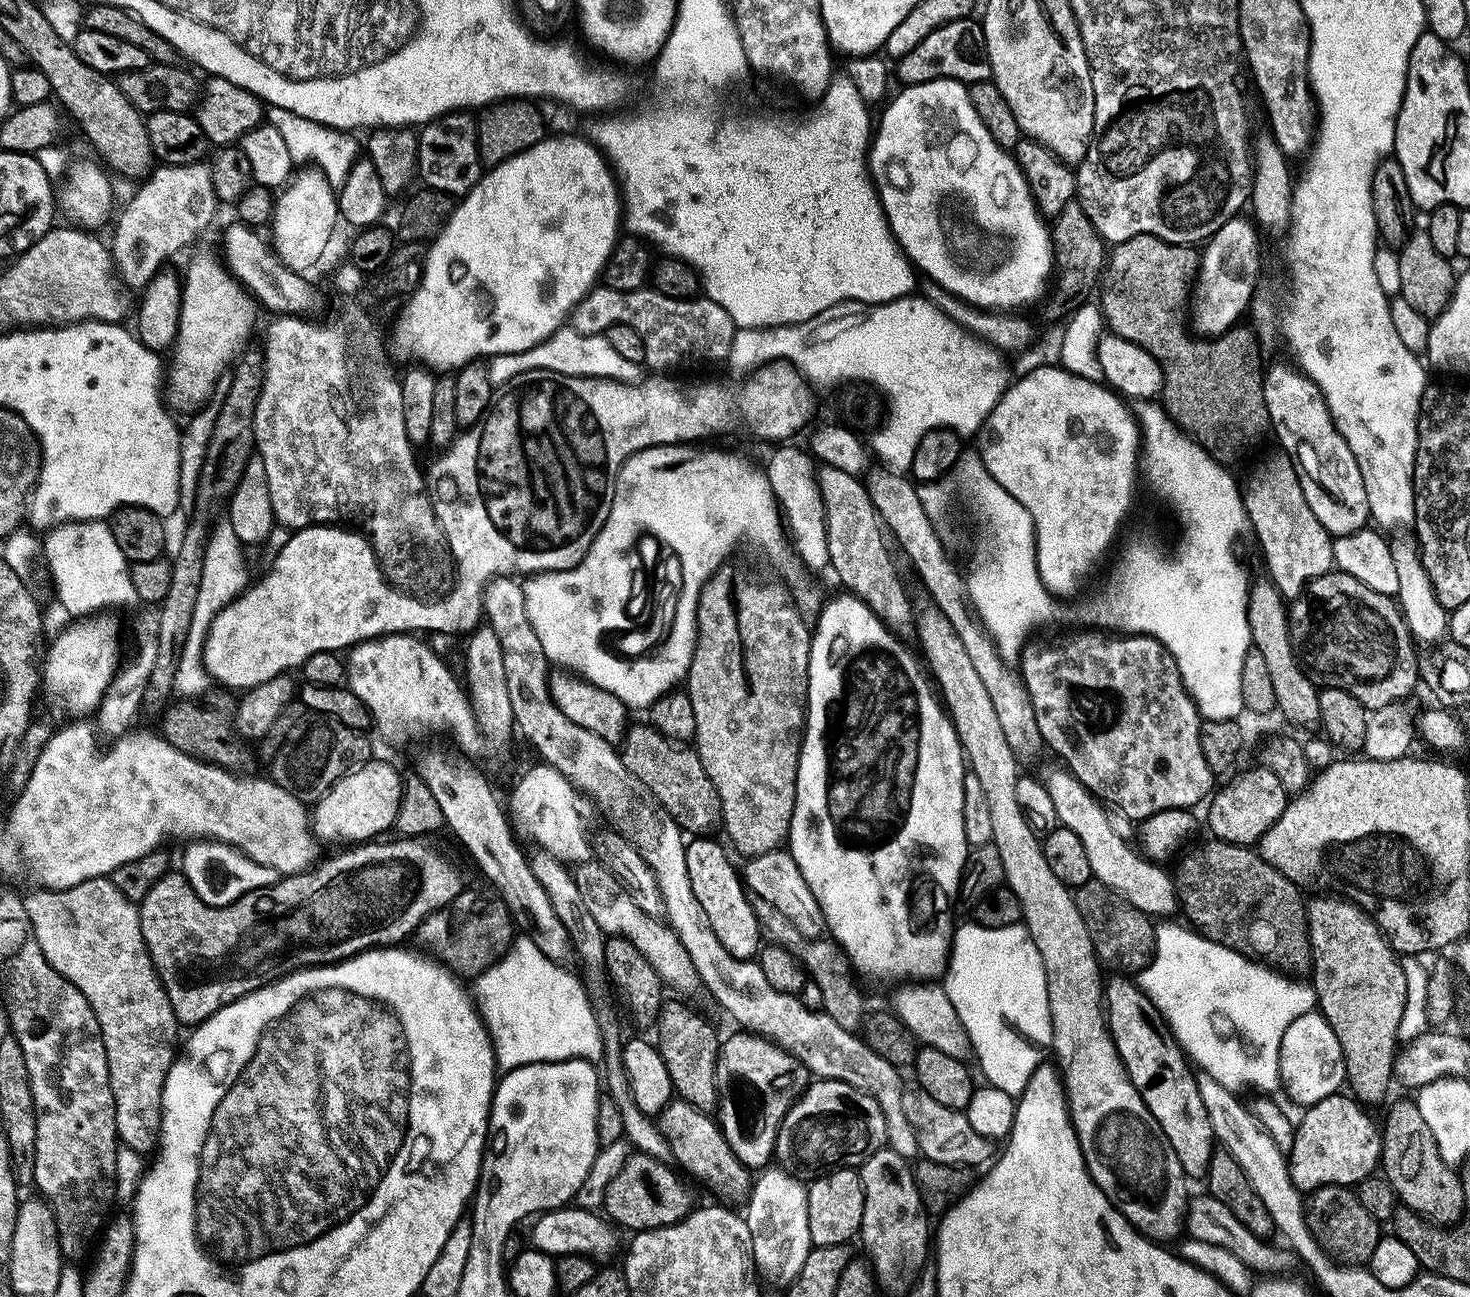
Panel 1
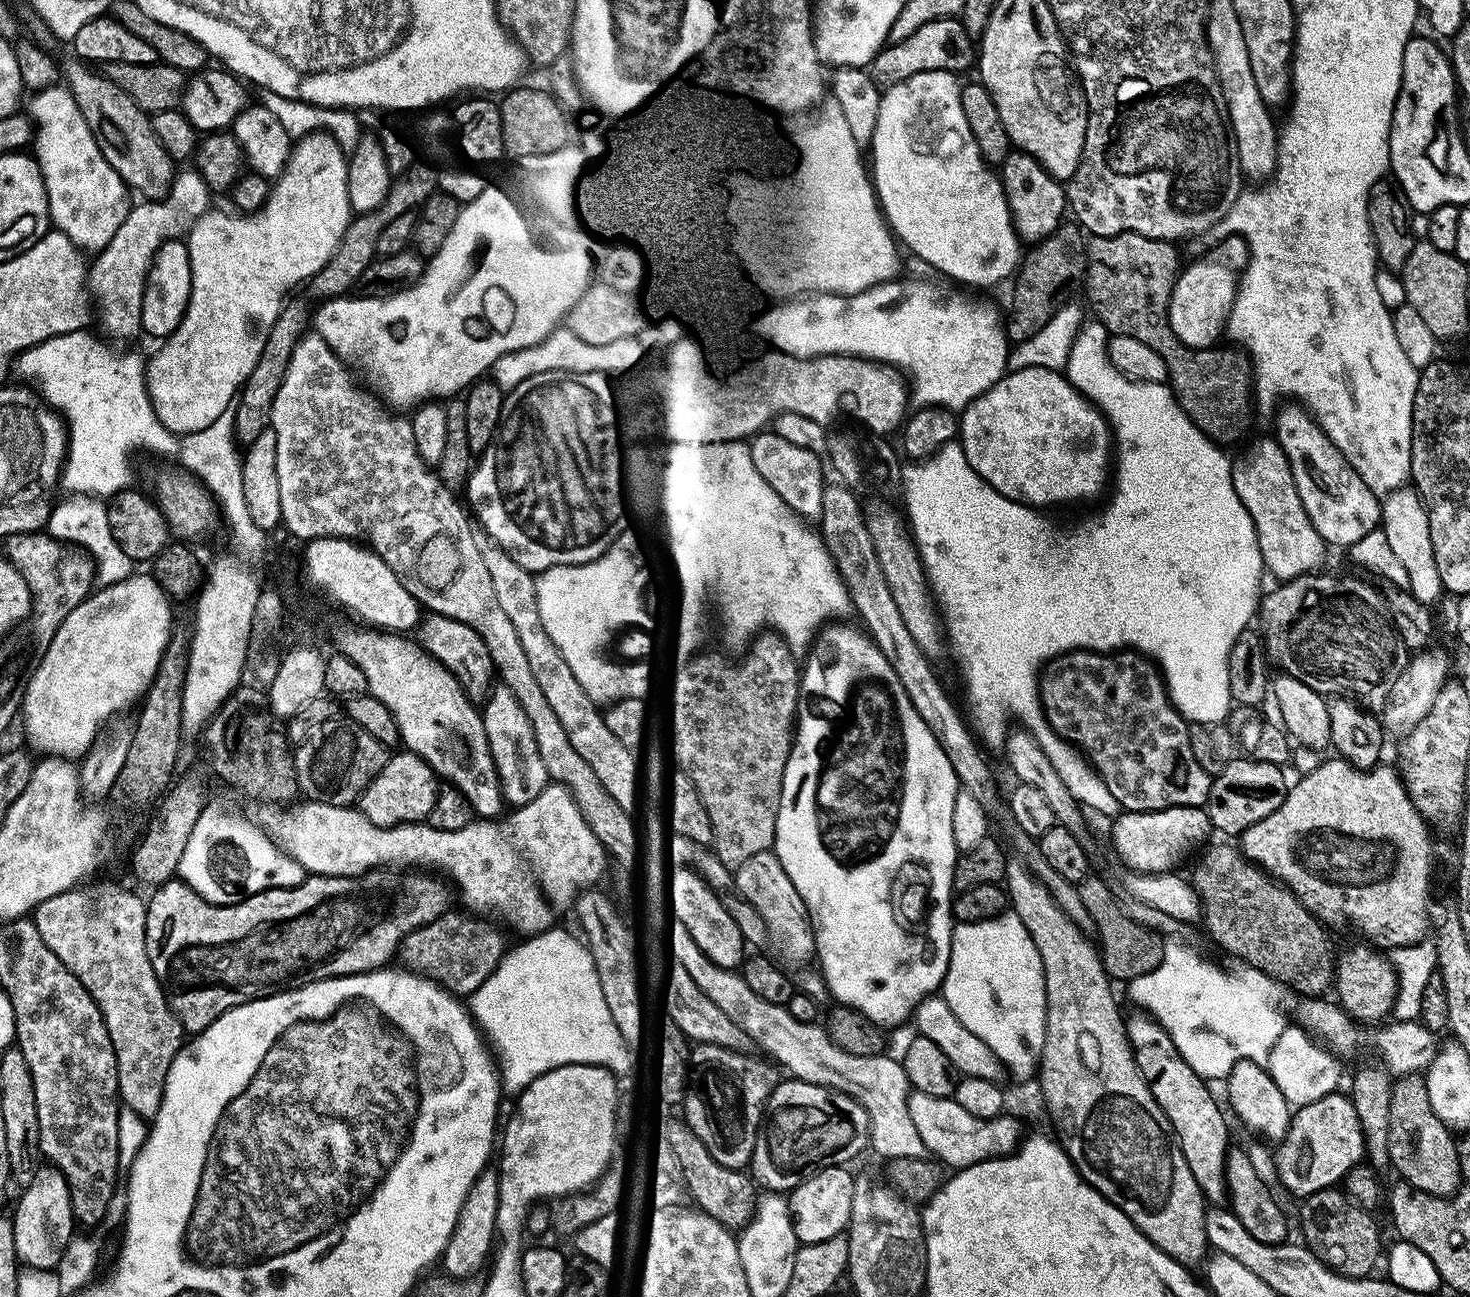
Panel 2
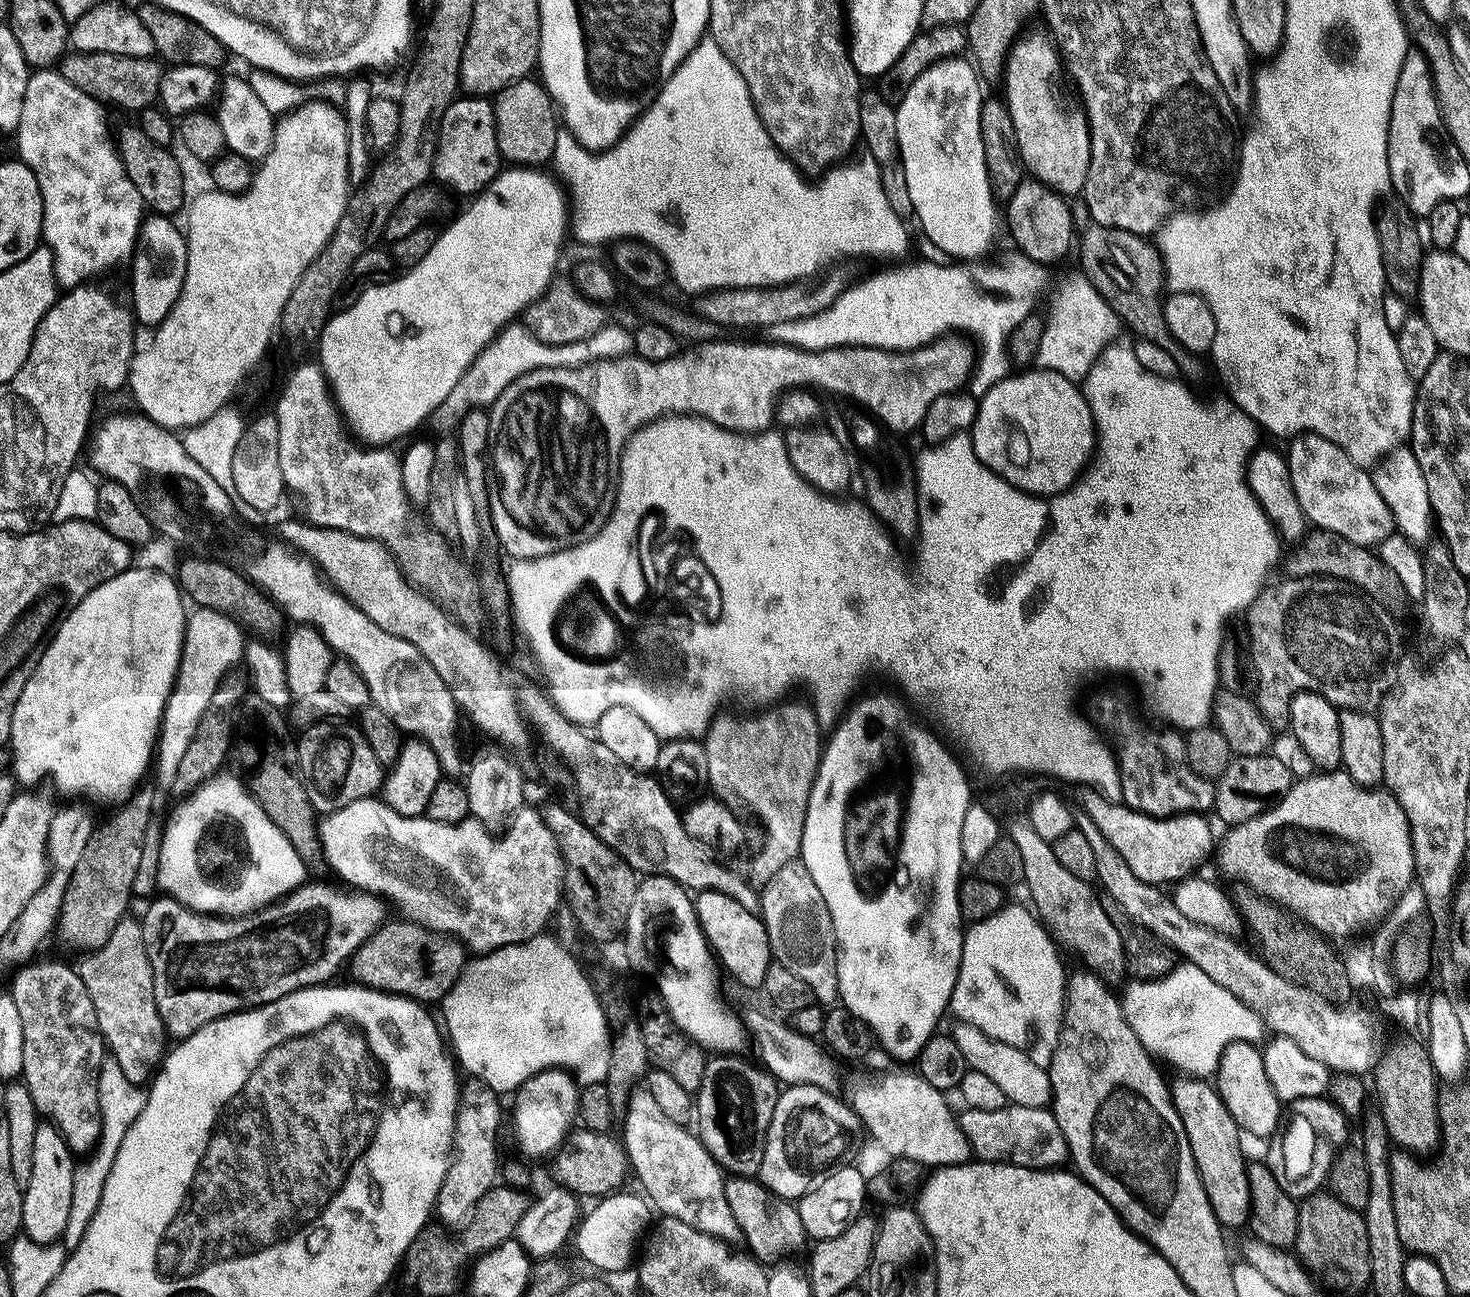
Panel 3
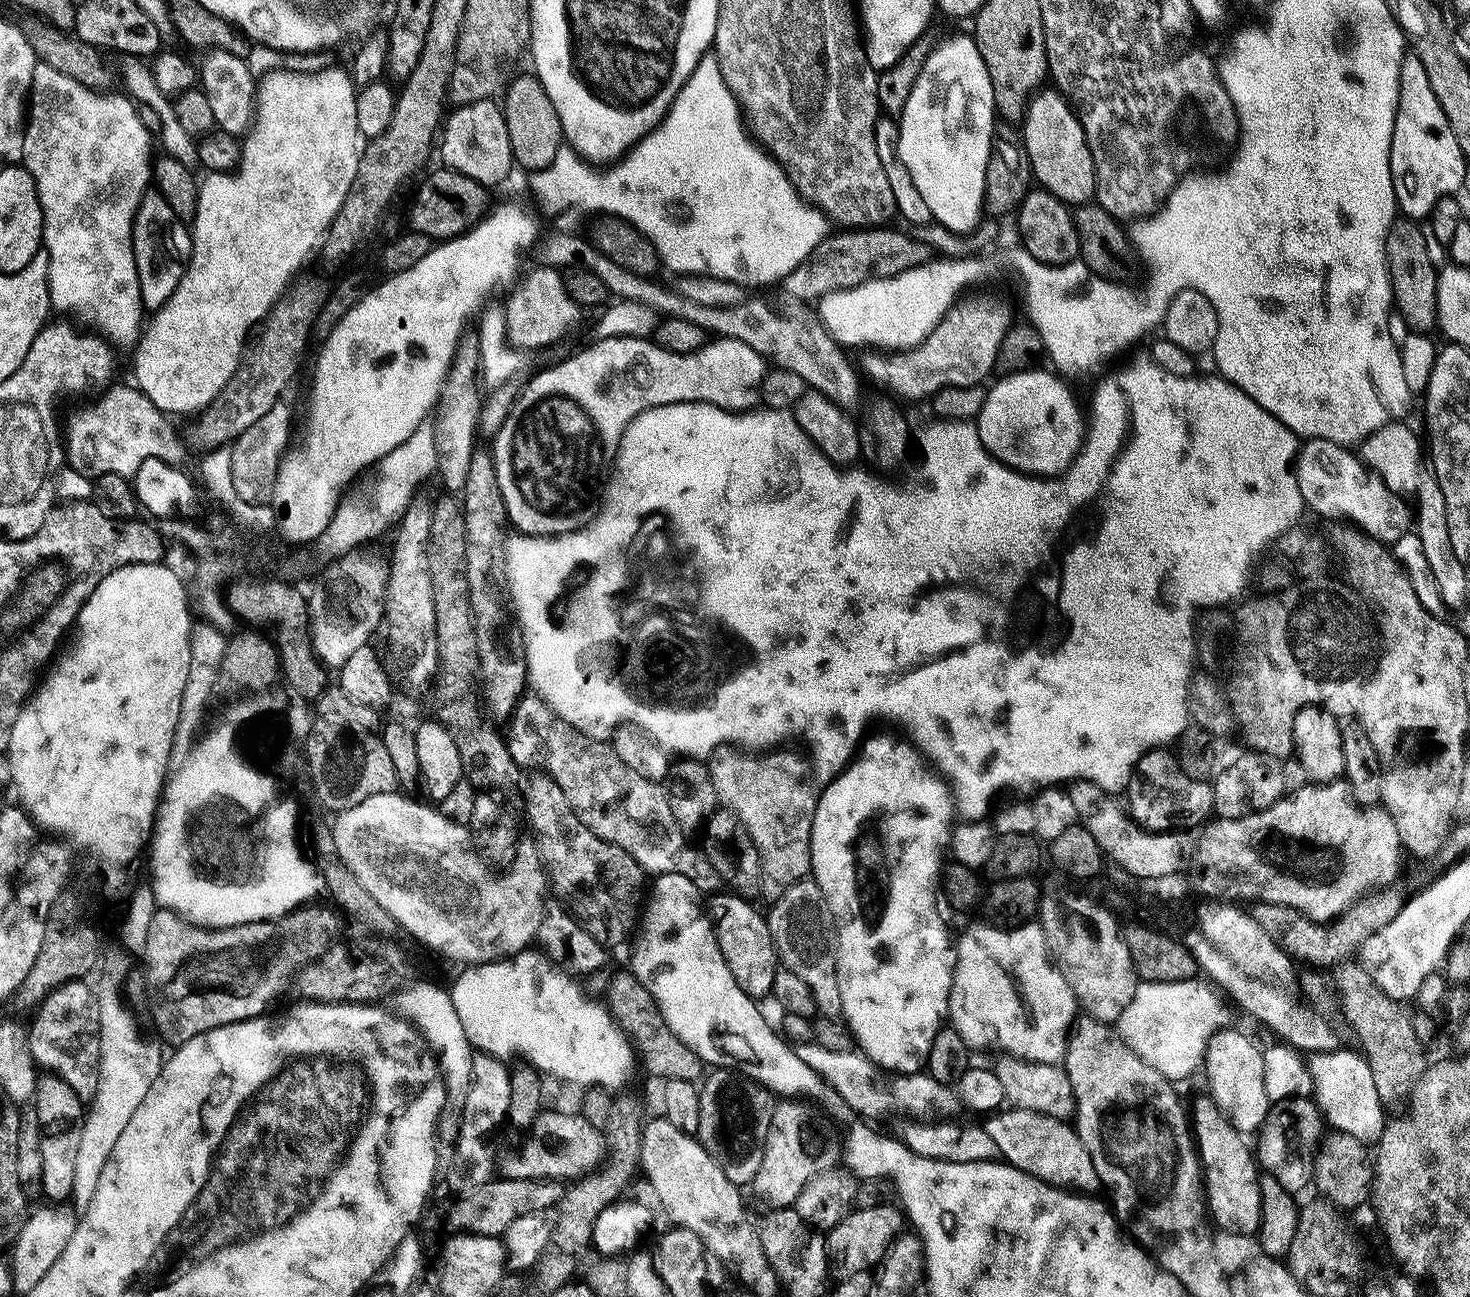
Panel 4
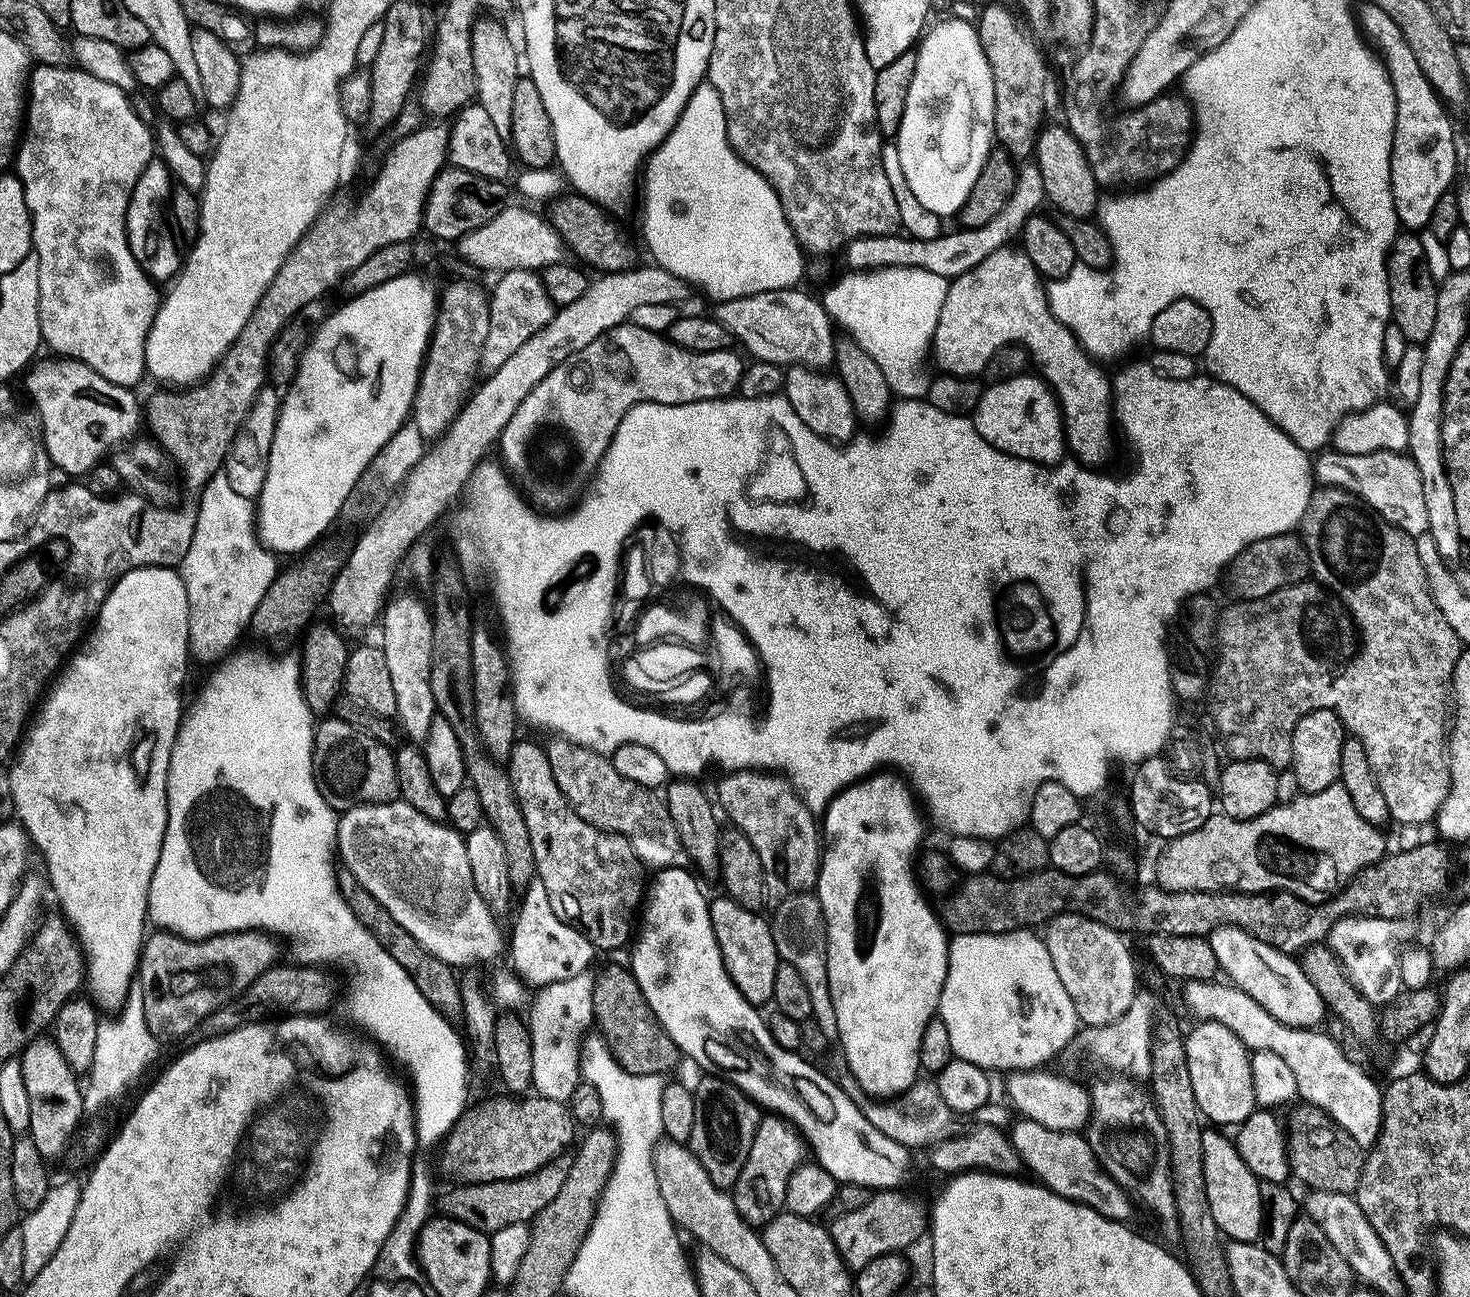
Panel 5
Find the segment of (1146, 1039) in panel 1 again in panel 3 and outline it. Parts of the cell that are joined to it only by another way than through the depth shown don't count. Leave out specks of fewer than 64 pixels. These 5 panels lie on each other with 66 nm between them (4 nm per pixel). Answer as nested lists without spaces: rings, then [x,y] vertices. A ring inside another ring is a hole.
[[[1180,1079],[1177,1084],[1171,1085],[1172,1101],[1186,1126],[1186,1138],[1190,1138],[1190,1150],[1208,1196],[1214,1202],[1228,1199],[1236,1204],[1238,1211],[1247,1213],[1252,1203],[1248,1185],[1249,1161],[1244,1160],[1244,1144],[1240,1141],[1242,1133],[1238,1122],[1234,1122],[1226,1102],[1207,1079]]]

